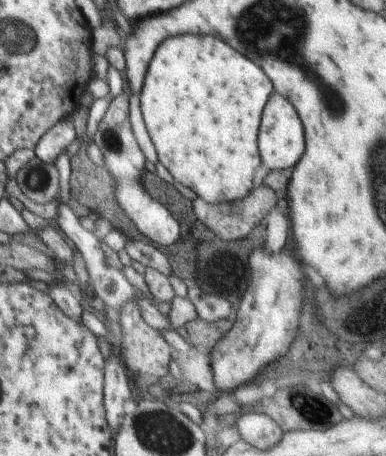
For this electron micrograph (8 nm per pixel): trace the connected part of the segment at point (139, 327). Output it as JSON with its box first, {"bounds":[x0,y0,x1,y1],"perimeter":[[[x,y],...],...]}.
{"bounds":[119,300,173,380],"perimeter":[[[136,300],[127,301],[120,309],[119,326],[121,329],[121,359],[129,369],[136,374],[146,375],[151,380],[164,377],[168,371],[168,363],[172,357],[173,348],[157,329],[148,325],[141,316],[139,303]]]}

